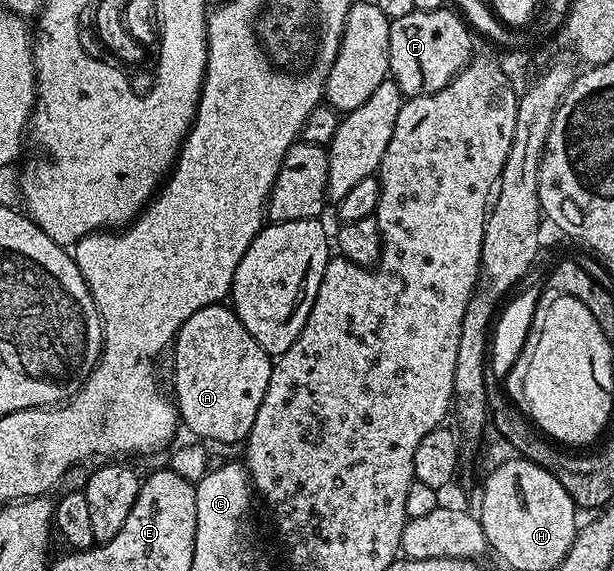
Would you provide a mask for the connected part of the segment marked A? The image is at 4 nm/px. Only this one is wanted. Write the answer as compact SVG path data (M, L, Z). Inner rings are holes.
M224 303L207 305L176 333L174 350L176 349L176 393L174 404L178 410L179 420L193 433L193 438L201 442L221 441L224 445L232 445L235 441L243 442L248 436L250 427L254 427L254 415L258 415L258 407L262 407L262 395L266 395L266 387L270 383L270 371L273 358L269 357L258 343L254 343L254 335L242 327L235 309Z

